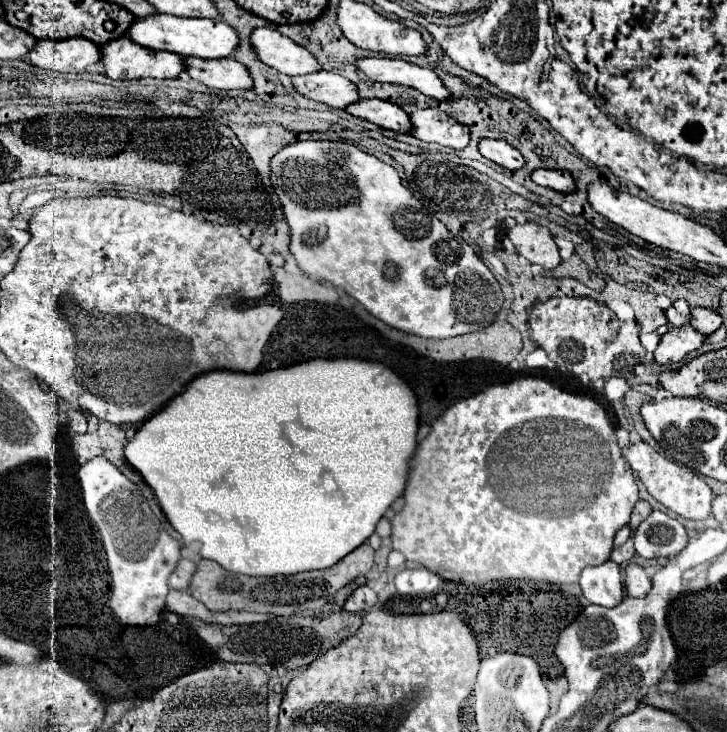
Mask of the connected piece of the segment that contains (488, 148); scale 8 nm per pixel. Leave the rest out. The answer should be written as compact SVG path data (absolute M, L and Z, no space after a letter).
M488 138L482 140L480 154L484 158L496 162L502 168L508 168L508 170L518 170L518 168L526 166L524 156L520 156L520 152L516 152L516 148L512 148L504 140L488 140Z

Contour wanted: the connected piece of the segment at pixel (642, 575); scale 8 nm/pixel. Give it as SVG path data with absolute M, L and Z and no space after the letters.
M628 564L626 572L624 572L624 584L626 584L626 592L628 596L646 596L652 588L652 582L648 578L648 574L644 572L642 566L638 564Z

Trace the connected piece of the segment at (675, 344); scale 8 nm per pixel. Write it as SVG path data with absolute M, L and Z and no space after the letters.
M690 326L674 328L674 330L666 332L660 338L660 344L658 344L656 352L654 352L654 360L660 366L676 364L686 354L690 354L692 350L698 350L704 340L706 340L706 336L700 334L700 332L696 332L696 330L692 330Z

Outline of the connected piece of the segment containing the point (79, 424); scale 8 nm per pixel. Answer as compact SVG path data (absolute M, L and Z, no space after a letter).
M70 410L68 412L68 424L78 432L84 434L86 432L86 414L80 410Z

